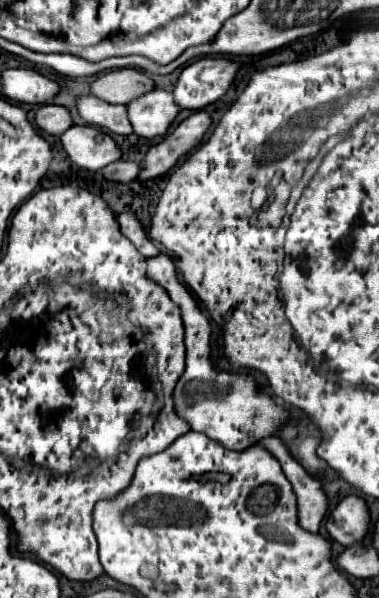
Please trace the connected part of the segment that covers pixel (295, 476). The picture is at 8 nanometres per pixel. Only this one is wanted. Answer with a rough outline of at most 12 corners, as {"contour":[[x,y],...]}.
{"contour":[[279,438],[259,440],[279,460],[297,496],[299,526],[317,534],[327,512],[321,482]]}

